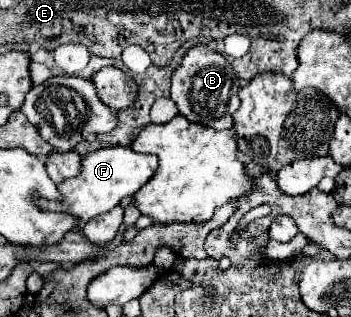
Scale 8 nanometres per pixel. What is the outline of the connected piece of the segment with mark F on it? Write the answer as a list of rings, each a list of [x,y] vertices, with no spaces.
[[[101,147],[83,157],[83,171],[75,179],[65,179],[63,183],[59,183],[61,199],[49,201],[43,199],[41,195],[33,195],[33,203],[45,211],[59,211],[73,215],[79,221],[73,231],[81,231],[81,227],[89,219],[111,211],[115,205],[119,205],[123,197],[137,193],[153,177],[155,169],[157,169],[155,155],[135,153],[129,147]]]

